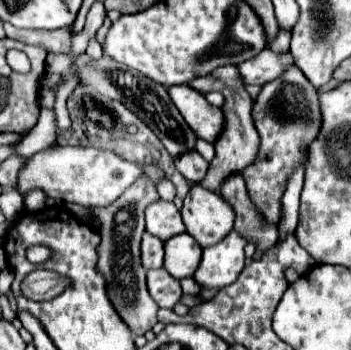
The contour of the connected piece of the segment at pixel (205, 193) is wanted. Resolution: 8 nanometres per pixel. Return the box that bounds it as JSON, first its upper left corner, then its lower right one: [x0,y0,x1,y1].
[182,185,234,247]

